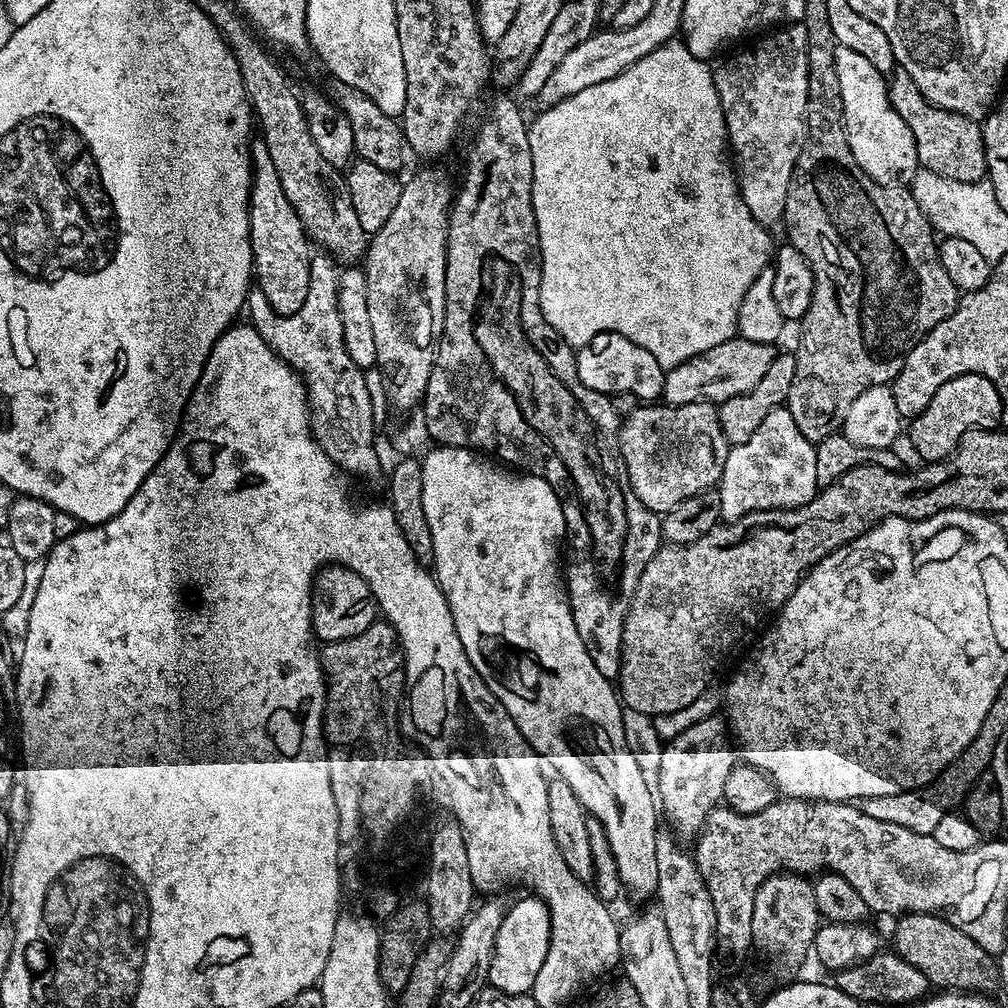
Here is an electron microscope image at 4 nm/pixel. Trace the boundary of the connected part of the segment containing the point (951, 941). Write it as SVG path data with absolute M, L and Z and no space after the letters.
M910 912L899 917L896 924L896 945L894 951L901 956L910 966L922 970L926 974L929 985L938 987L940 990L959 990L961 992L971 992L973 994L991 993L991 988L995 989L998 984L998 964L993 953L982 950L970 934L962 934L958 926L954 926L943 916L934 912Z

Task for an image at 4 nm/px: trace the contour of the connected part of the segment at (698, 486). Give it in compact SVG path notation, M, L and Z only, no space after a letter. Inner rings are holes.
M707 400L689 404L648 402L623 417L620 425L620 453L626 462L630 486L640 501L657 514L668 512L678 506L678 502L686 502L686 498L694 494L715 489L726 466L729 447L726 434L722 434L720 409Z

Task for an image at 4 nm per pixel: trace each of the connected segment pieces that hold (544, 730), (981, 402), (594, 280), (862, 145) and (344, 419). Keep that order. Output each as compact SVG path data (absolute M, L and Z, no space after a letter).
M433 447L433 452L425 451L422 456L422 510L426 510L426 522L430 522L430 538L434 542L434 575L440 589L444 592L446 602L450 606L450 614L454 618L454 626L458 630L458 638L462 638L462 646L474 666L474 670L486 682L486 686L502 702L504 709L514 718L518 730L526 738L526 742L541 761L549 769L557 772L559 779L578 794L578 802L582 802L584 811L589 817L602 822L606 838L610 842L610 850L614 854L614 862L618 862L618 874L621 885L628 888L648 888L655 890L658 886L657 859L655 858L655 834L658 827L658 800L650 787L649 777L641 772L626 742L620 717L622 701L614 687L613 681L602 678L602 673L594 666L590 654L578 638L578 626L574 626L572 607L568 601L566 576L562 571L562 545L566 540L564 531L564 515L558 494L541 476L521 474L500 462L493 462L487 455L471 448Z
M971 372L962 374L946 386L938 386L938 394L930 398L930 406L924 412L911 417L912 429L907 429L906 436L912 439L912 448L924 462L944 460L960 444L960 439L968 433L969 428L977 423L976 416L996 416L1002 411L1000 395L984 376Z
M669 42L658 46L658 50L646 54L646 58L634 62L634 66L622 70L622 74L618 74L606 82L598 82L598 86L590 86L587 90L578 90L578 94L574 94L562 102L547 105L543 109L544 113L533 124L527 125L528 137L530 138L530 158L532 159L532 205L536 219L536 233L540 243L540 305L548 325L560 335L565 344L573 349L583 348L585 344L589 344L595 336L603 332L617 332L630 338L630 342L642 346L642 350L650 350L650 354L654 354L654 358L658 358L658 366L667 370L702 354L706 350L714 350L714 346L722 346L722 342L733 339L737 335L736 323L738 322L738 310L742 306L742 298L746 298L746 290L750 290L754 278L758 278L758 274L762 274L762 270L769 267L774 245L772 246L772 240L768 237L769 229L753 218L750 210L740 198L736 173L730 163L728 131L722 114L722 102L718 98L718 90L712 73L713 69L710 67L709 61L694 58L694 54L690 54L690 50L682 42Z
M845 48L837 51L836 69L842 86L844 121L851 130L848 133L850 150L858 166L862 166L864 173L874 178L874 182L887 188L911 185L920 168L918 150L914 146L910 126L898 118L898 110L894 110L890 102L885 73L874 70L874 66L870 66L862 54L854 54L854 50Z
M318 252L313 255L310 266L309 289L302 308L292 315L280 315L266 299L258 286L251 287L245 300L249 323L262 335L266 342L293 369L305 377L308 389L310 415L312 417L312 433L327 452L327 456L335 461L338 468L345 473L352 473L364 478L372 478L380 472L380 456L374 444L376 438L376 420L374 404L368 388L365 371L354 362L342 335L341 312L338 310L338 282L341 269L337 261L328 253Z

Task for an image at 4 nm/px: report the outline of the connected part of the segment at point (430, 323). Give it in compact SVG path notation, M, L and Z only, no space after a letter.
M428 168L425 172L420 172L417 176L412 176L407 181L403 181L398 198L398 206L394 206L394 214L386 218L386 226L378 230L369 239L366 259L362 267L368 273L368 301L370 302L370 322L374 329L374 350L376 351L376 368L384 375L384 380L388 383L388 396L392 399L392 404L396 408L412 408L421 403L424 393L428 390L430 374L436 365L436 351L440 345L440 339L444 333L444 311L446 310L446 254L448 253L448 214L454 203L454 188L448 185L447 180L440 172Z

